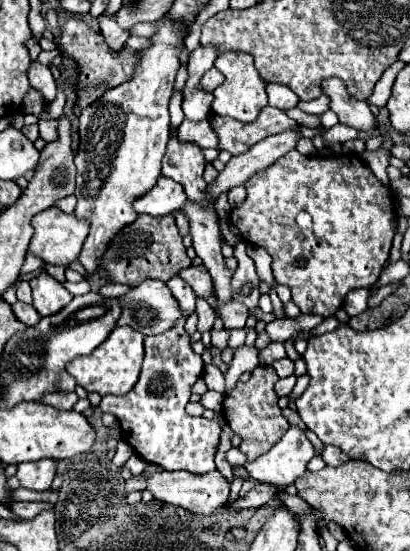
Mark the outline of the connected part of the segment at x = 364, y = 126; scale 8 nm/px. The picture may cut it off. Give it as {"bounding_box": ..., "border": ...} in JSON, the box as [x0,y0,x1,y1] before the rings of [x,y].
{"bounding_box":[321,78,373,132],"border":[[[327,78],[321,82],[321,92],[329,98],[329,108],[337,114],[341,124],[353,126],[361,132],[373,132],[373,114],[369,106],[357,98],[353,98],[343,80],[339,78]]]}

